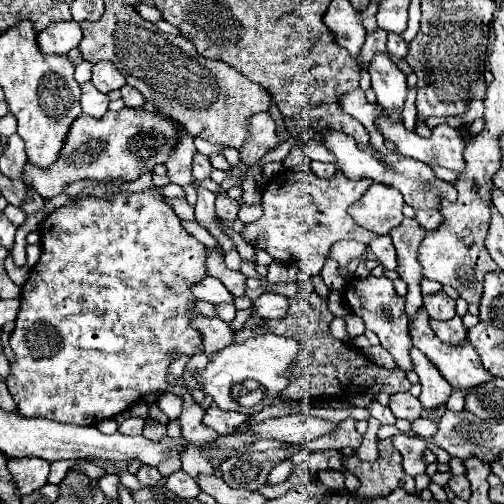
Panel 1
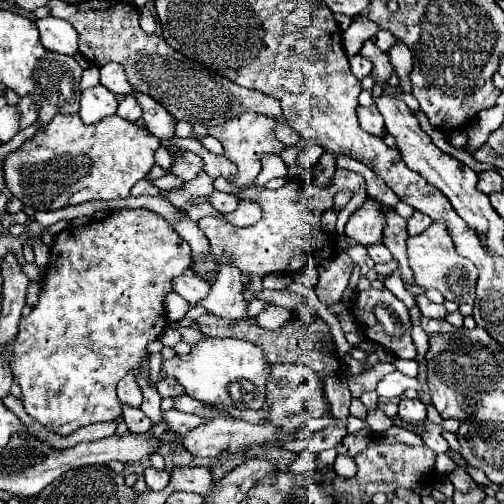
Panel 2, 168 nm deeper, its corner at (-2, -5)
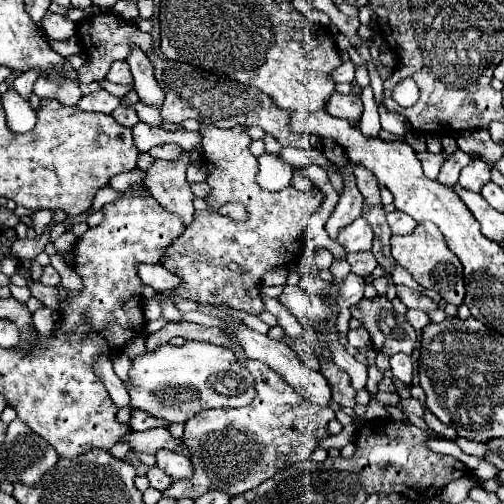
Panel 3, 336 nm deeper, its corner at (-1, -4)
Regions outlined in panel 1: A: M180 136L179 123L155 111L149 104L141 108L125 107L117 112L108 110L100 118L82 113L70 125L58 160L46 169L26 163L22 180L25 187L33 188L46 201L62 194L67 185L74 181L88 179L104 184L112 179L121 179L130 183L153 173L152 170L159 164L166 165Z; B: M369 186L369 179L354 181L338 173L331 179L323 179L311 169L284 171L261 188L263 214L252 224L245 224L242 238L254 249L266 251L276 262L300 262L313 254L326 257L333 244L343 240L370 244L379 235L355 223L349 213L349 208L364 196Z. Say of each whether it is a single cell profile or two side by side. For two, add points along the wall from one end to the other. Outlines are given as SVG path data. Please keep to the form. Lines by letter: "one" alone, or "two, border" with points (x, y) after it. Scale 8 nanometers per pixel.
A: one
B: one

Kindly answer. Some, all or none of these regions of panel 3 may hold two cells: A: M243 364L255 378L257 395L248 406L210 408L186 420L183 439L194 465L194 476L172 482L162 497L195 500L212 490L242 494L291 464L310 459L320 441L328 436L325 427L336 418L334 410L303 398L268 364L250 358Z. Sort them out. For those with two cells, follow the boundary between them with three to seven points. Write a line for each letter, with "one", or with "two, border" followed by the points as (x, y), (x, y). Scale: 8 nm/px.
A: one

